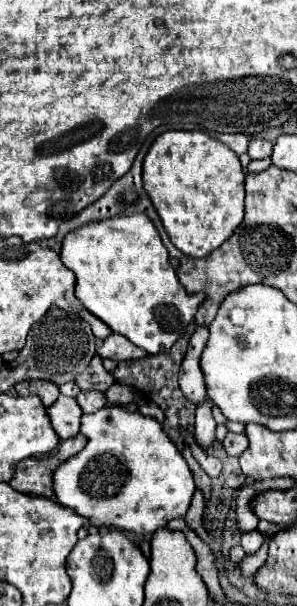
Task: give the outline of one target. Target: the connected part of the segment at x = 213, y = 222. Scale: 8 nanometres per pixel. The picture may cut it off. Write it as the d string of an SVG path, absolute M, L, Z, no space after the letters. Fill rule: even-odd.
M166 131L162 133L152 147L148 149L144 157L144 189L154 203L162 225L174 243L176 249L190 257L206 257L218 245L222 245L234 229L240 225L244 217L244 169L240 165L238 155L220 143L218 139L212 139L210 135L202 131Z

